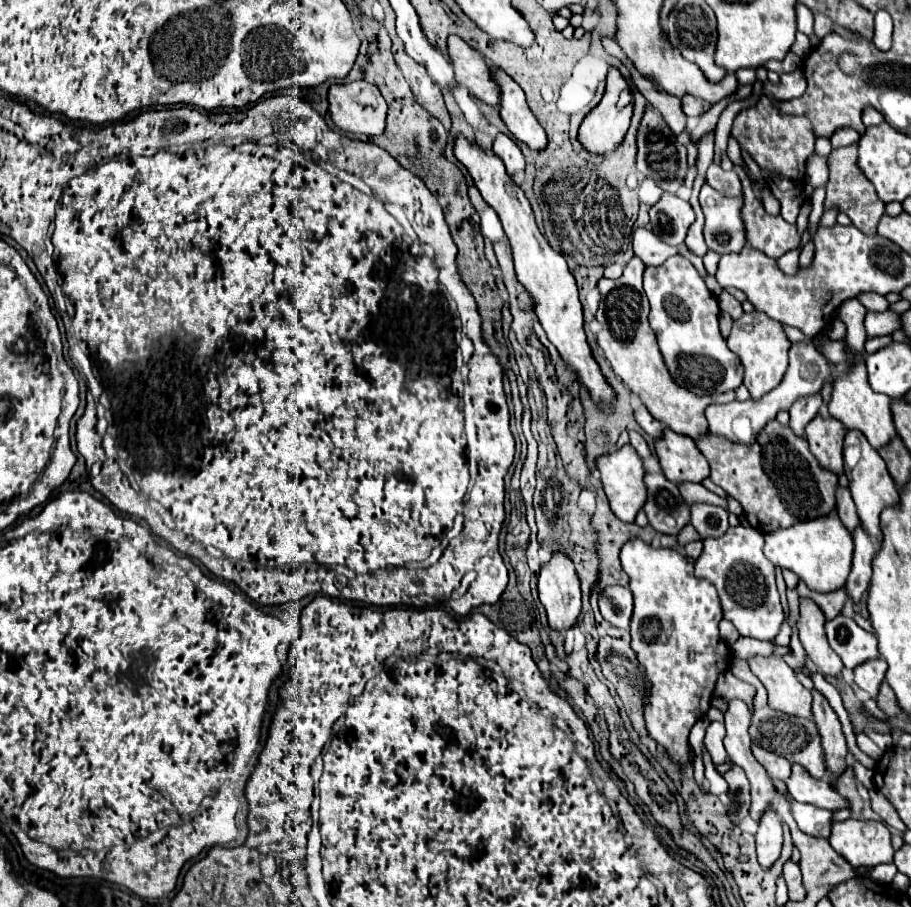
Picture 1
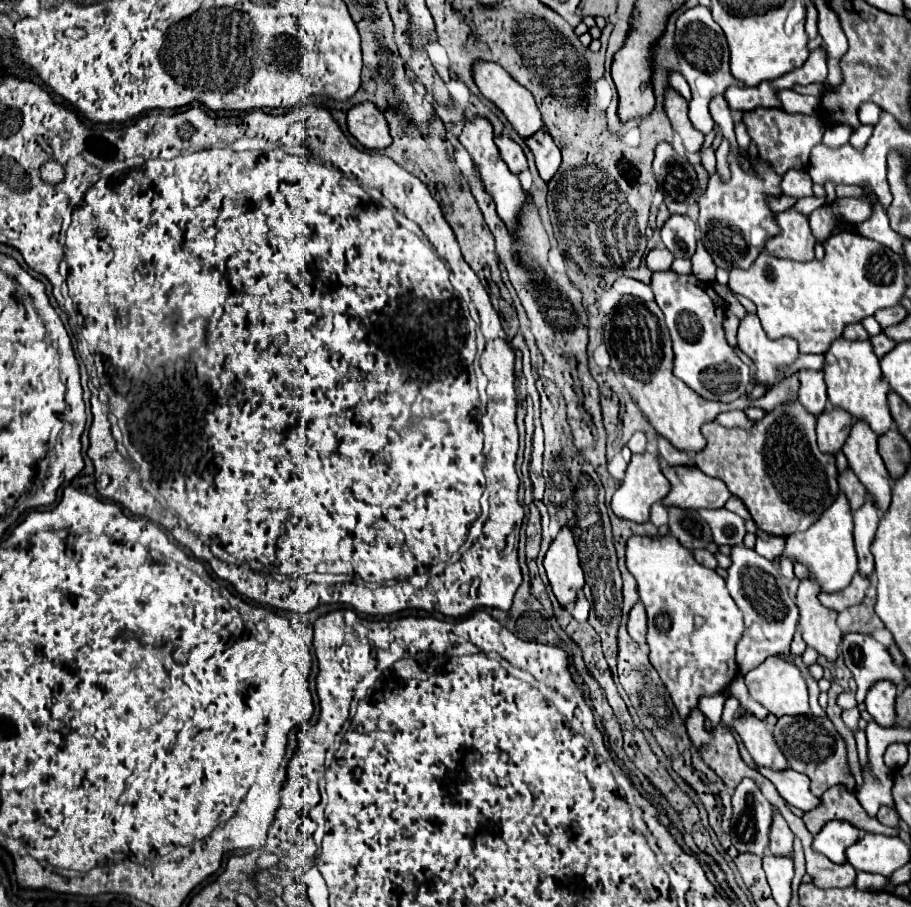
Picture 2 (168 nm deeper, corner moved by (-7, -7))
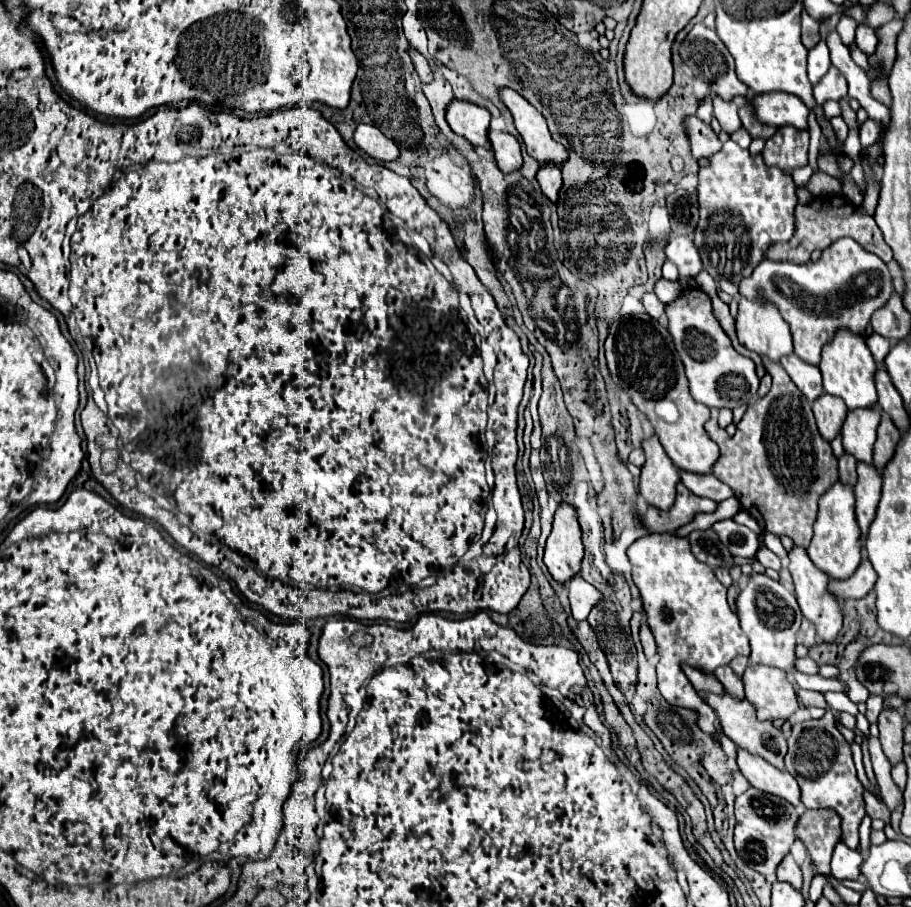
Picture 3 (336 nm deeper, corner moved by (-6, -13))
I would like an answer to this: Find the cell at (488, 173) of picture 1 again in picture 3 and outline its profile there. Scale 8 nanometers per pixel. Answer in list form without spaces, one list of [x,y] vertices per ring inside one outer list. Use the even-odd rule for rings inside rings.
[[[453,98],[447,106],[445,118],[447,118],[447,124],[451,126],[451,130],[461,134],[463,138],[467,138],[473,146],[481,146],[481,148],[491,146],[489,138],[487,138],[491,114],[487,108],[481,108],[467,100]]]

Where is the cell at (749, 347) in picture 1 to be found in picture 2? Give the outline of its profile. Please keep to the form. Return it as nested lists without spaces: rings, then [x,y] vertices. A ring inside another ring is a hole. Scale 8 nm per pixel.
[[[746,314],[738,328],[738,348],[752,360],[756,384],[776,386],[782,380],[780,370],[788,368],[798,358],[798,344],[794,338],[770,340],[756,314]]]

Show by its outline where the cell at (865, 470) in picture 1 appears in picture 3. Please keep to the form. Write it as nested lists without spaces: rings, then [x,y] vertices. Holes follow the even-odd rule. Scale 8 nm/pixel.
[[[881,408],[875,410],[849,410],[843,424],[843,446],[857,460],[871,464],[873,462],[873,444],[875,432],[879,426]]]

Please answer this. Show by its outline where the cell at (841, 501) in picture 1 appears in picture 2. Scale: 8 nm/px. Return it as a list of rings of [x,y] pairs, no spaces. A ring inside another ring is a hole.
[[[844,470],[844,472],[838,476],[838,486],[840,486],[840,492],[846,494],[852,512],[856,512],[856,510],[866,502],[866,490],[864,490],[864,486],[860,484],[860,480],[854,476],[852,470]]]

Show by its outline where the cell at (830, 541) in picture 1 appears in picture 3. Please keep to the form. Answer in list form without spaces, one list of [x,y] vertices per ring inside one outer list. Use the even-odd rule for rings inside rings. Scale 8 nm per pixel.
[[[837,480],[827,490],[827,494],[823,494],[823,498],[819,498],[815,536],[807,548],[807,554],[817,568],[821,568],[831,578],[839,578],[839,580],[849,578],[861,564],[863,544],[861,544],[859,524],[855,522],[855,494],[853,494],[851,486]]]

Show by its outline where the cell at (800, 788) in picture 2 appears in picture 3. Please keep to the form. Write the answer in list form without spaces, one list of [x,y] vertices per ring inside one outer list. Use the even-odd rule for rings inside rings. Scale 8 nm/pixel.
[[[737,748],[737,766],[739,772],[749,780],[749,784],[761,792],[775,794],[793,806],[799,804],[799,786],[787,770],[773,768],[761,756],[749,754],[743,748]]]

